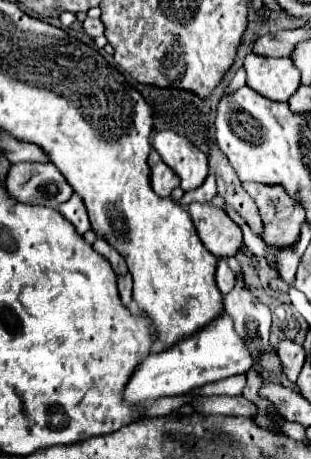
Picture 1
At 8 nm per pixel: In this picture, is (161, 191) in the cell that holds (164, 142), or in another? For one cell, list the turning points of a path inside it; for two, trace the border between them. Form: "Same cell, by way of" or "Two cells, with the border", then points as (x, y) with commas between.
Two cells, with the border (154, 149), (158, 151), (162, 161), (178, 175), (180, 186)

